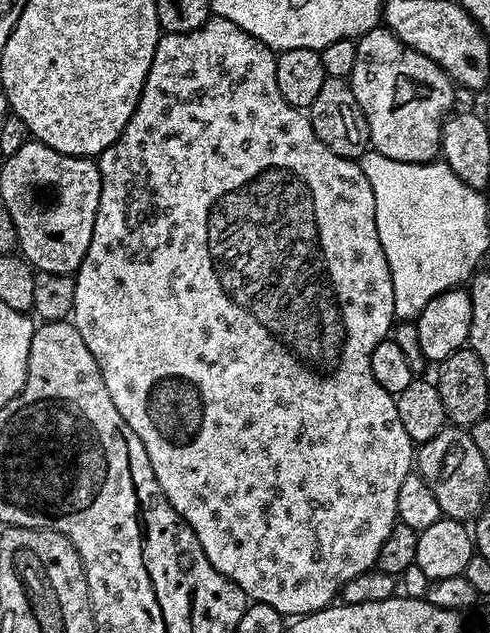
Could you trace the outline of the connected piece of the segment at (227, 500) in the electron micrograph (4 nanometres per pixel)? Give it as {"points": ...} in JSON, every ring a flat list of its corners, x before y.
{"points":[[214,16,201,28,197,28,197,32,163,34,160,37,157,48,153,52,153,64,149,68,149,76,145,80,139,103,129,124,125,124,119,139,109,148,105,148,97,158,101,172,101,200,97,208,89,248,81,260,79,269,73,275,75,295,71,318,77,332,81,332,81,340,85,340,89,352,93,352,101,368,105,388,109,388,109,396,113,396,113,404,117,404,117,412,121,412,125,424,129,424,129,428,137,432,141,444,145,444,149,464,153,464,155,479,163,489,163,495,197,536,209,564,213,564,213,568,224,574,231,582,236,582,246,592,251,602,269,604,269,608,277,608,277,612,284,616,302,616,315,614,318,610,332,605,346,582,361,576,361,572,372,569,378,563,381,544,385,544,389,532,397,525,397,491,401,488,405,476,413,473,413,443,409,432,405,432,401,424,401,416,397,416,395,398,389,392,385,392,385,388,381,388,377,380,373,380,373,368,369,368,369,356,373,356,373,348,377,348,377,344,381,344,383,339,392,333,393,323,396,321,393,308,393,280,389,276,389,264,385,260,385,252,377,236,373,188,358,161,329,152,329,148,325,148,325,144,321,144,321,140,313,132,310,117,304,111,290,106,281,96,281,92,277,92,276,57,276,51,271,50,261,40,249,36,249,32,237,28,237,24]]}

